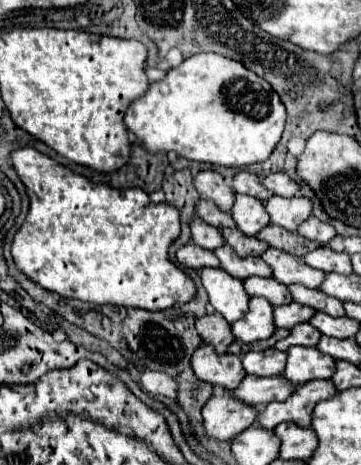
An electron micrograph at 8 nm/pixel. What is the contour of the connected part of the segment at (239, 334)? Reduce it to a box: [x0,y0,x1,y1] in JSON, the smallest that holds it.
[232,298,274,342]

